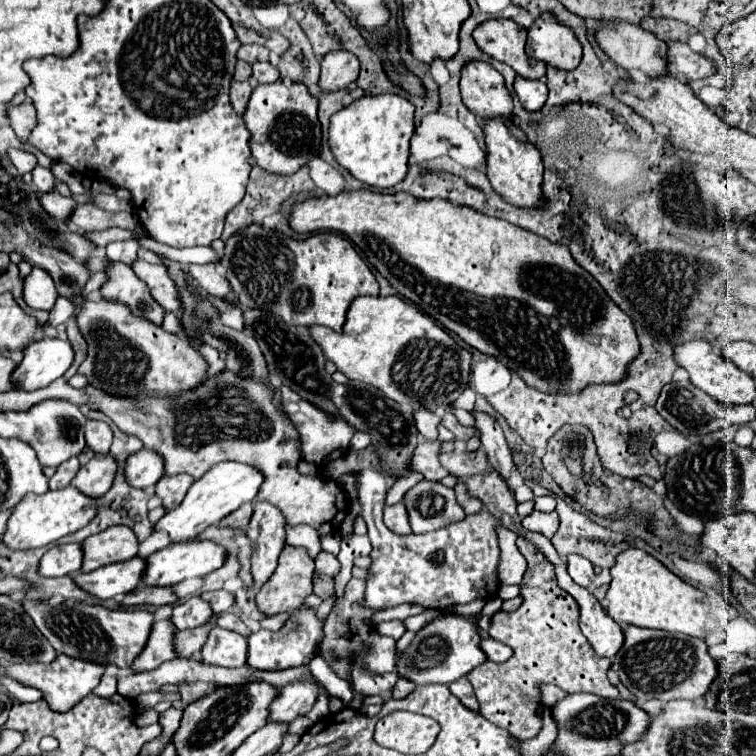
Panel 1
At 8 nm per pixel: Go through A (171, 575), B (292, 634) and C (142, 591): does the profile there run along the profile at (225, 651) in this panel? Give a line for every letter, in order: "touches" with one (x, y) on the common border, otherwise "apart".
A: apart
B: touches (247, 651)
C: apart

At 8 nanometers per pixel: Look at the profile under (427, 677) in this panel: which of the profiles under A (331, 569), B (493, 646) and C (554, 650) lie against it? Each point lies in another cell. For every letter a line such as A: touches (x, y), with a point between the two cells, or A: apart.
A: apart
B: touches (483, 651)
C: touches (477, 667)

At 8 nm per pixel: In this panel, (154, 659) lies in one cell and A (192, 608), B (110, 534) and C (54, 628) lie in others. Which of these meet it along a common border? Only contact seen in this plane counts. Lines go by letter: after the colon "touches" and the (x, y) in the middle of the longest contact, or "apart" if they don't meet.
A: touches (173, 624)
B: apart
C: touches (144, 646)

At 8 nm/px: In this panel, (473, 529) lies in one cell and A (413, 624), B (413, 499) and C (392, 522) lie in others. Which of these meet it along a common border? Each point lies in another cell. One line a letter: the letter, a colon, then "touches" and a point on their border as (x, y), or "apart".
A: touches (434, 608)
B: touches (439, 527)
C: touches (388, 527)

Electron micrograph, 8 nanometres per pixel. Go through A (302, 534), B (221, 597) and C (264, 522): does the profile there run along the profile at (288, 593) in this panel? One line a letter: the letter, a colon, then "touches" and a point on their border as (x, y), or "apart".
A: touches (302, 547)
B: apart
C: touches (274, 568)

